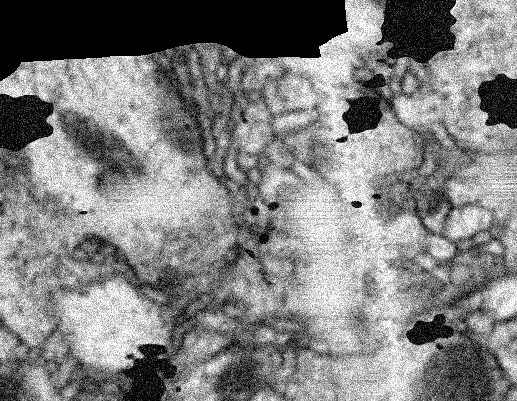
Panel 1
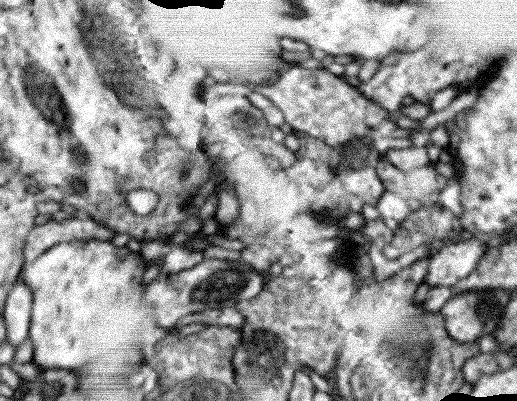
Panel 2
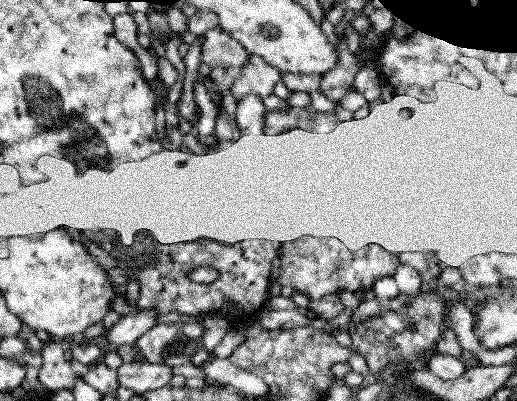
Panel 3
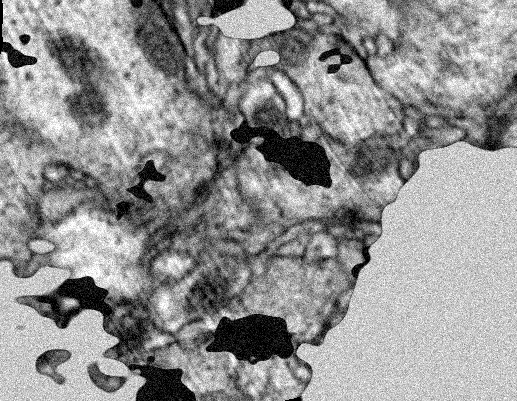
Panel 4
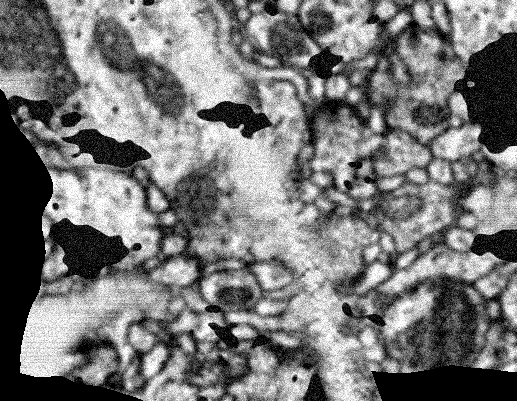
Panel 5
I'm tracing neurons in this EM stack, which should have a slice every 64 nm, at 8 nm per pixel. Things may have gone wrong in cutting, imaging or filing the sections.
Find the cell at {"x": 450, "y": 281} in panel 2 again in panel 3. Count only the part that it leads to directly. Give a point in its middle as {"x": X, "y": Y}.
{"x": 505, "y": 321}

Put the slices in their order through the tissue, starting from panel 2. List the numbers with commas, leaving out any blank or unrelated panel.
2, 4, 1, 3, 5

